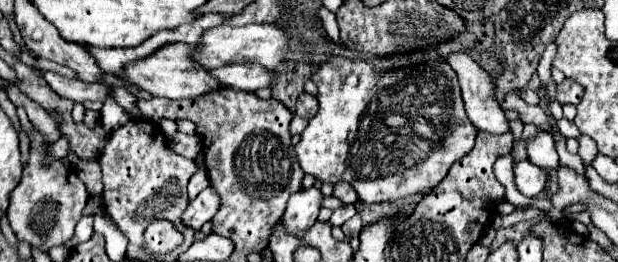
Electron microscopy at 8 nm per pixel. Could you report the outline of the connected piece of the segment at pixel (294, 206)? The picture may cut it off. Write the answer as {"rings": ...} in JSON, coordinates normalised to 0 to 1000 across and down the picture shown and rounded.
{"rings":[[[498,714],[498,721],[479,729],[466,760],[466,790],[463,790],[463,813],[456,828],[460,859],[472,889],[489,897],[515,836],[515,805],[518,805],[521,760],[524,760],[524,744],[511,714]]]}

